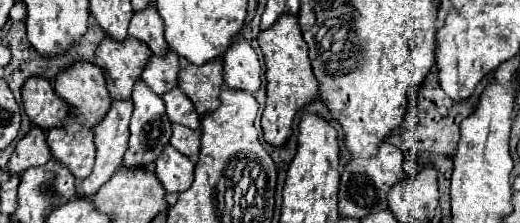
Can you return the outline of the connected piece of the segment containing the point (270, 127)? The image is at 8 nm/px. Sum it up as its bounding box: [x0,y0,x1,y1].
[257,16,319,146]

